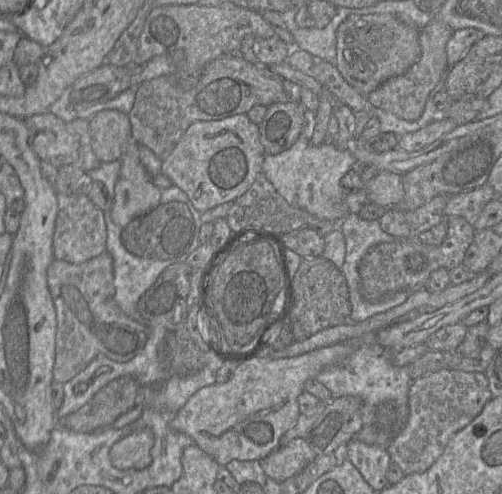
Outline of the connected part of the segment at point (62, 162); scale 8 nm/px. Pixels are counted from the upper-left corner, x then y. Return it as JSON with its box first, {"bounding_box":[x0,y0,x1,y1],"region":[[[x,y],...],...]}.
{"bounding_box":[25,113,80,168],"region":[[[43,113],[25,120],[29,145],[41,161],[56,168],[78,164],[80,145],[69,124],[52,113]]]}

